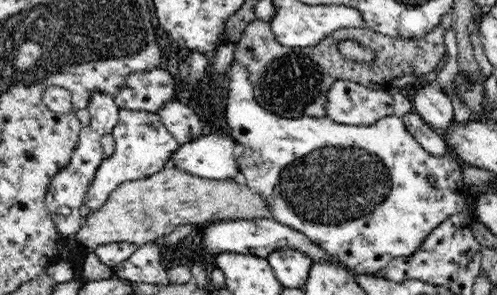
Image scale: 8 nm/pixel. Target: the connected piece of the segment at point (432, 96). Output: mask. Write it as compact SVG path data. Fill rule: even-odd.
M435 82L419 89L412 103L414 112L434 131L446 132L455 121L450 97Z

